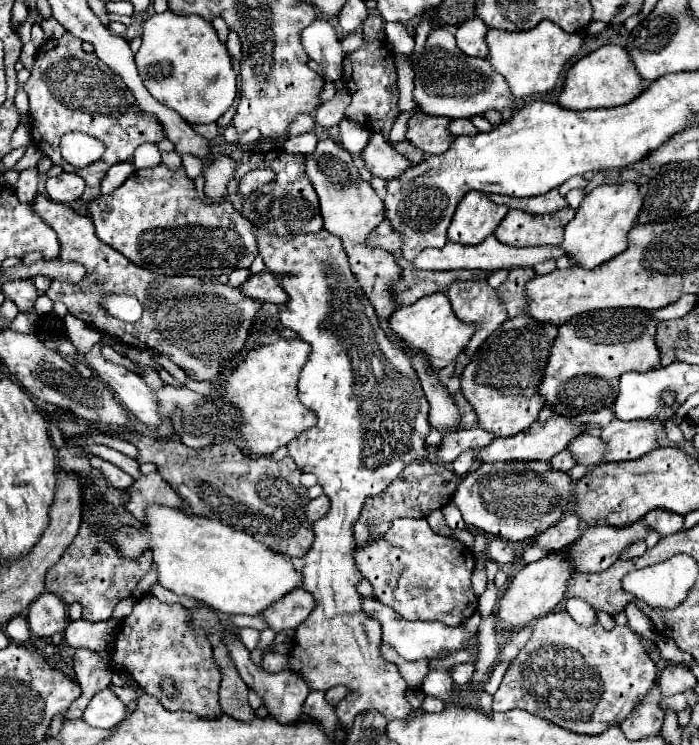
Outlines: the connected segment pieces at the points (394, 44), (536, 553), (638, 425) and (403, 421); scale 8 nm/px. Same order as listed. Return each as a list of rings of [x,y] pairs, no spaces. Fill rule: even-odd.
[[[403,23],[385,25],[385,33],[387,33],[387,43],[395,53],[403,55],[403,53],[413,51],[413,45],[415,45],[413,37],[409,35],[409,31],[407,31],[407,27]]]
[[[567,513],[563,521],[549,527],[539,537],[535,537],[527,543],[527,547],[523,549],[523,561],[525,563],[539,561],[539,559],[555,553],[557,549],[567,547],[579,535],[581,535],[581,521],[573,513]]]
[[[613,419],[607,427],[601,429],[599,437],[605,443],[605,453],[603,453],[603,461],[631,461],[631,459],[639,459],[641,455],[645,455],[647,451],[651,451],[655,447],[655,433],[661,429],[663,425],[655,425],[655,421],[619,421]]]
[[[265,229],[257,233],[259,255],[263,257],[267,269],[275,275],[291,273],[283,279],[283,287],[289,295],[285,311],[279,319],[285,327],[293,329],[303,341],[311,345],[309,361],[305,363],[299,377],[299,399],[311,409],[317,417],[317,425],[299,433],[293,441],[287,443],[289,455],[303,473],[317,475],[317,483],[323,487],[323,493],[329,497],[331,507],[325,517],[313,523],[313,545],[307,551],[303,567],[303,589],[315,597],[315,609],[303,621],[293,637],[293,649],[289,653],[289,669],[297,673],[309,689],[331,689],[343,685],[349,689],[347,697],[339,701],[337,717],[343,727],[351,727],[355,717],[365,711],[379,711],[387,721],[407,719],[411,715],[411,705],[407,701],[407,681],[399,675],[397,665],[381,657],[381,629],[379,623],[367,619],[361,609],[361,595],[355,585],[361,581],[361,573],[355,567],[353,551],[353,523],[359,519],[363,503],[367,497],[381,493],[407,463],[417,459],[427,459],[429,451],[425,447],[425,437],[431,431],[429,425],[429,401],[423,393],[417,371],[403,349],[393,345],[385,331],[379,327],[377,313],[371,301],[361,291],[355,275],[349,269],[347,253],[339,237],[321,229],[313,235],[295,235],[295,237],[277,237],[269,235]],[[287,251],[295,257],[315,257],[319,261],[295,263],[295,269],[287,269]]]

